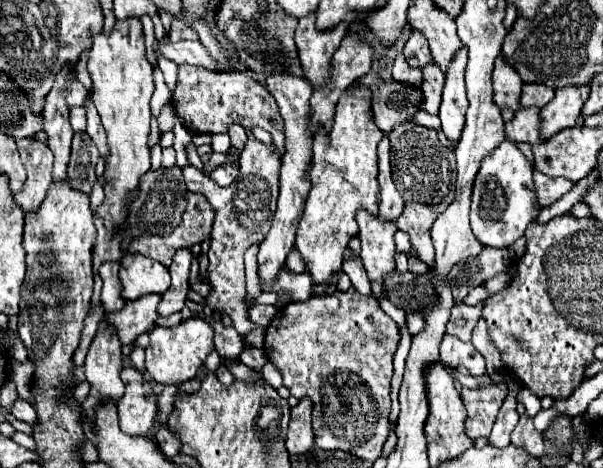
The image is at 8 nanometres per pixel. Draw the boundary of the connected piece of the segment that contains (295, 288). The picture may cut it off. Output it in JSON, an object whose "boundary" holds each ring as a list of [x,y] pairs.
{"boundary":[[[283,266],[283,270],[275,276],[275,282],[271,282],[271,288],[273,292],[287,292],[291,302],[303,302],[311,296],[311,278],[307,272],[295,274]]]}

